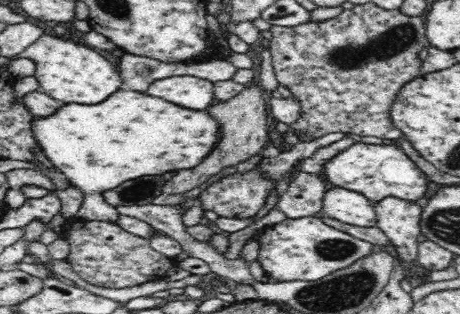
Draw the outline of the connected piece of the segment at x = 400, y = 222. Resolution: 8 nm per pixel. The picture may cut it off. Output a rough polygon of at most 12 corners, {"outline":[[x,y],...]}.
{"outline":[[413,201],[375,202],[377,227],[397,261],[418,258],[422,209]]}

